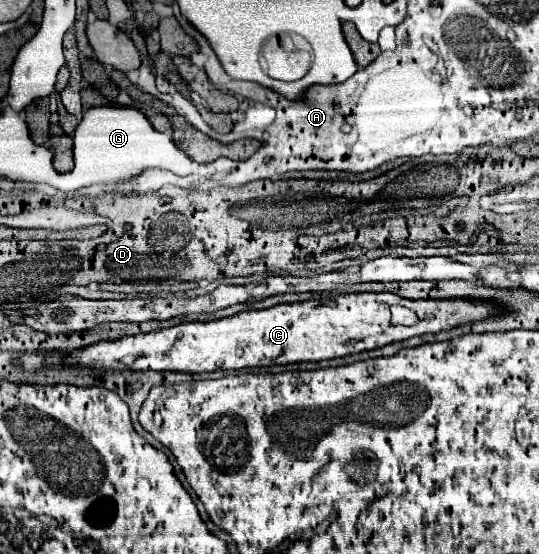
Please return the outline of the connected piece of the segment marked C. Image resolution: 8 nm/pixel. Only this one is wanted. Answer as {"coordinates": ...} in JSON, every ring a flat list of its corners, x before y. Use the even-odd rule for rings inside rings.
{"coordinates":[[358,293,358,295,340,295,334,299,308,299,300,303,278,303,268,309,258,311,242,311,232,317,206,321,206,323,178,323,168,329,158,329,150,333,138,333,138,335,126,335,114,341,98,341,88,347,76,349,72,353,62,351,24,351,18,355,16,363,32,373,42,373,46,369,64,371,64,369,76,369,76,371,182,371,182,373,208,373,208,371,220,371,220,369,248,369,248,367,270,367,270,365,290,365,300,361,324,361,324,359,336,359,346,357,362,351,380,349,384,345,404,341,410,337,422,337,428,333,440,333,450,331,454,327,460,327,464,323,476,323,490,317,504,315,506,309,500,307,494,301,482,301,482,299,404,299,394,293],[392,305,408,307,418,315,416,325,394,325,392,323]]}

